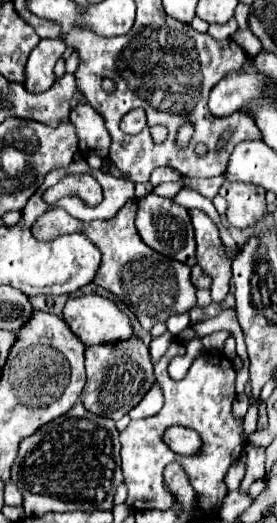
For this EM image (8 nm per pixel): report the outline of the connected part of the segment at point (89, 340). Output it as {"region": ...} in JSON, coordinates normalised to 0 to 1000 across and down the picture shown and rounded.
{"region":[[[350,562],[256,570],[235,581],[227,608],[307,662],[487,646],[466,604],[444,600],[401,574]]]}

